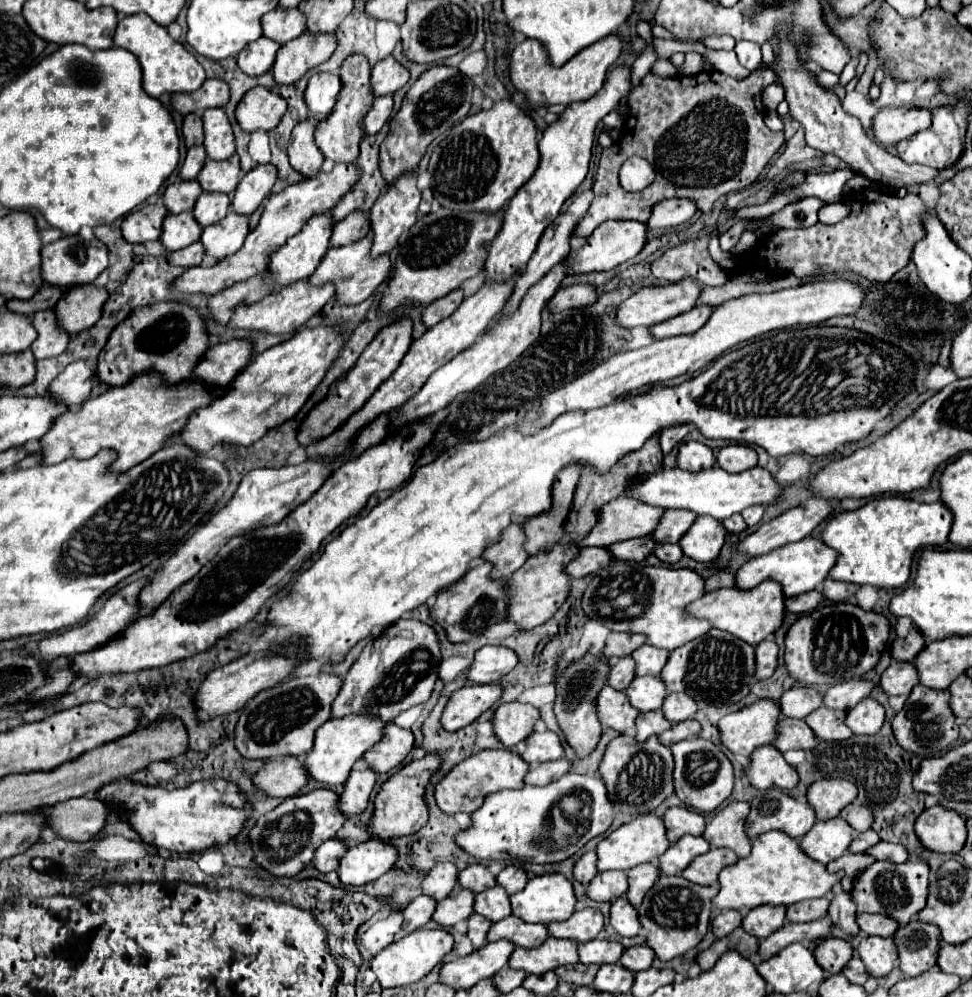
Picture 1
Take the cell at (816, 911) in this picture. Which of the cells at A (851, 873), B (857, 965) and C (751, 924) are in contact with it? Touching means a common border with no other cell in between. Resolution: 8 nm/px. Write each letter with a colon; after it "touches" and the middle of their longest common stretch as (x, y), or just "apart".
A: apart
B: apart
C: touches (785, 913)

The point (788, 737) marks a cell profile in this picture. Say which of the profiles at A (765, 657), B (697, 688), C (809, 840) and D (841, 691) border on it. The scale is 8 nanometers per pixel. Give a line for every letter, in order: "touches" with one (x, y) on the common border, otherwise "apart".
A: apart
B: apart
C: apart
D: apart

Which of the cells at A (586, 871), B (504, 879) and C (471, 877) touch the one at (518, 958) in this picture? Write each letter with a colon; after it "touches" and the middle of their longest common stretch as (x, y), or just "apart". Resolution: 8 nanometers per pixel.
A: apart
B: apart
C: apart

